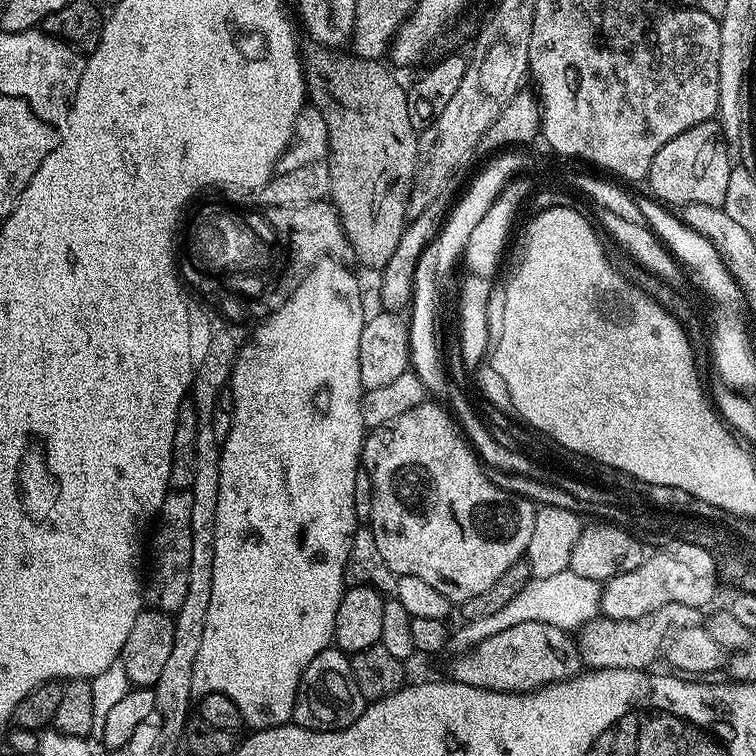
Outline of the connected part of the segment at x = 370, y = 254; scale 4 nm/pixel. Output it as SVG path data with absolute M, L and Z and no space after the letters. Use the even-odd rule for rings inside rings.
M319 46L305 47L302 52L304 90L307 99L310 101L311 107L316 108L318 114L322 114L322 119L326 122L326 130L328 131L328 155L326 157L326 163L330 176L328 196L330 197L332 207L335 208L340 216L340 225L344 231L344 237L348 240L348 247L351 255L356 255L366 267L379 270L386 266L386 262L390 262L390 254L394 254L394 249L398 246L398 238L402 238L402 234L404 233L406 211L408 208L406 199L408 196L408 187L415 172L418 132L417 129L410 126L408 115L406 114L406 98L408 94L405 85L403 83L400 85L399 82L383 68L383 63L375 60L363 60L362 57L353 56L351 54L345 54L345 56L340 55L344 54L337 54L331 48L321 48Z

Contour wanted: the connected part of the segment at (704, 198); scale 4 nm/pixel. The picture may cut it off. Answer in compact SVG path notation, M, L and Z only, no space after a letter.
M715 119L678 134L678 138L670 138L670 142L666 142L666 146L654 154L654 162L650 162L646 184L652 187L651 195L668 206L705 204L711 208L721 207L726 198L726 186L730 182L730 170L734 166L734 160L728 157L728 148L729 141L724 139Z

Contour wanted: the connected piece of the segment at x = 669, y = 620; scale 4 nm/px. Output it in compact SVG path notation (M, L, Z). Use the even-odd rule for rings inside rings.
M670 602L651 616L637 620L609 620L597 618L585 624L578 632L581 659L589 669L598 668L639 668L648 670L656 659L661 659L670 637L683 628L699 628L702 624L701 609L682 606L682 602Z

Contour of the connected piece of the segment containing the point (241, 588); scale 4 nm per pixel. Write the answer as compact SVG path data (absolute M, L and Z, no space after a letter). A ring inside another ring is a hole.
M320 258L312 265L308 276L301 284L297 283L293 287L289 298L275 312L269 313L267 317L261 319L256 324L256 333L249 338L248 344L241 343L236 353L236 361L232 364L232 374L230 377L230 395L232 397L232 425L230 426L230 434L223 440L220 449L220 481L218 482L218 506L216 507L216 525L214 526L214 562L212 563L212 589L210 590L210 602L206 610L206 622L202 630L202 646L198 646L198 654L194 658L194 674L192 675L192 691L197 697L205 696L211 692L218 694L226 694L226 698L230 698L230 702L234 702L234 706L238 706L238 710L242 714L245 725L251 726L253 729L276 728L280 724L287 724L292 719L292 711L294 710L294 702L296 701L296 691L300 685L302 674L306 670L306 666L310 666L312 659L316 657L322 650L326 650L333 643L332 635L334 634L334 618L338 614L338 602L344 596L346 591L346 581L344 578L344 568L348 564L348 555L350 554L350 546L352 545L352 536L356 533L358 527L355 520L354 512L354 478L362 464L362 453L364 451L364 438L366 429L362 422L362 412L360 410L360 397L362 389L360 387L360 375L358 374L358 338L364 329L364 320L360 314L360 292L361 281L356 281L346 269L340 265L341 261L336 258Z

